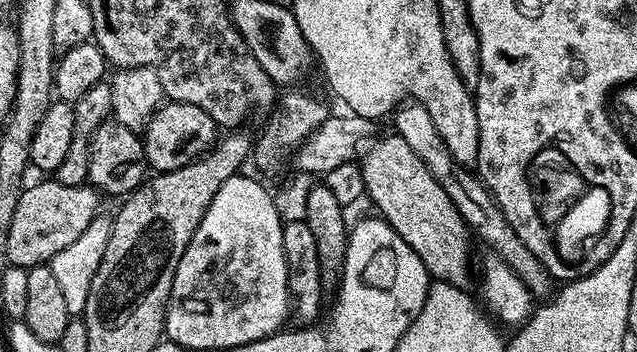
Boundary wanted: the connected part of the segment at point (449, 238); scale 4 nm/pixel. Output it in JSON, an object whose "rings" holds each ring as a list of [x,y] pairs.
{"rings":[[[389,133],[385,139],[378,139],[363,152],[360,175],[373,205],[380,210],[379,218],[386,220],[394,233],[418,253],[433,280],[464,287],[468,279],[468,224],[422,157],[400,135]]]}

